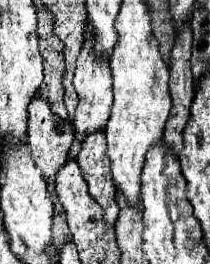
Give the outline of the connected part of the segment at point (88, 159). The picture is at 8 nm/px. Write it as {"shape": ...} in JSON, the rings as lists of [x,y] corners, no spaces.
{"shape":[[[103,130],[93,132],[83,140],[77,162],[85,182],[89,184],[89,194],[105,210],[107,224],[115,224],[119,206],[115,202],[115,184],[111,180],[111,160],[107,156],[107,140]]]}

